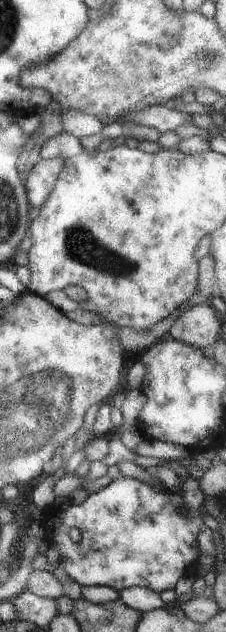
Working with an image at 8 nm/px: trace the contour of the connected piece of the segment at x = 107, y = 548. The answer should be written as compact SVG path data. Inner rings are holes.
M192 471L189 475L189 477L179 478L179 487L177 487L177 491L179 491L179 493L172 493L165 486L165 489L161 490L159 487L151 485L151 483L147 485L147 483L143 483L143 481L139 481L139 479L120 476L119 479L113 480L105 488L89 494L85 501L79 503L78 505L69 503L66 510L63 510L62 507L56 505L54 508L47 511L40 520L40 527L44 530L45 539L48 541L49 545L53 545L57 549L57 553L59 553L59 565L62 566L62 569L65 571L67 577L71 579L71 581L79 584L80 587L108 586L120 593L125 589L140 586L153 589L153 591L160 593L161 591L173 590L173 585L175 585L175 583L177 583L183 575L196 571L195 561L197 561L197 545L195 545L195 537L197 537L199 529L201 529L202 520L200 517L203 517L204 513L206 513L205 507L203 507L205 493L202 493L201 489L199 489L199 481L194 479ZM181 505L184 505L185 509L191 509L192 514L190 516L187 515L187 511L182 513L180 511ZM71 529L77 529L77 531L80 532L78 536L79 541L77 541L77 543L75 543L75 541L73 541L73 537L71 537Z

